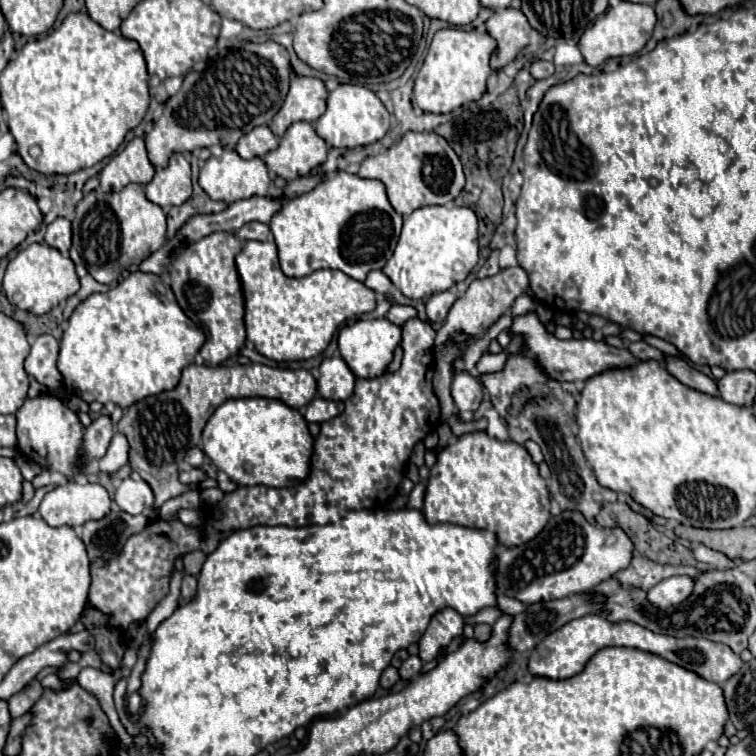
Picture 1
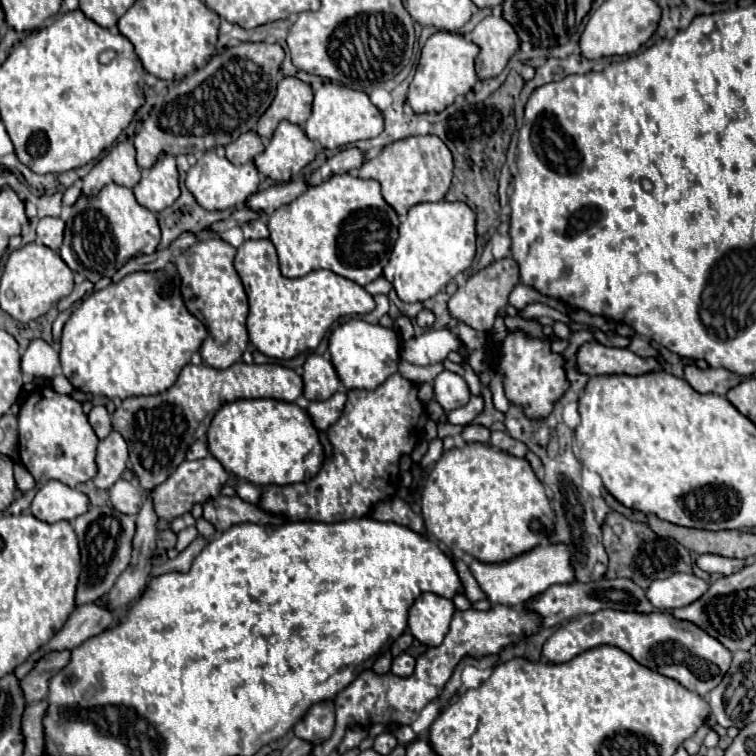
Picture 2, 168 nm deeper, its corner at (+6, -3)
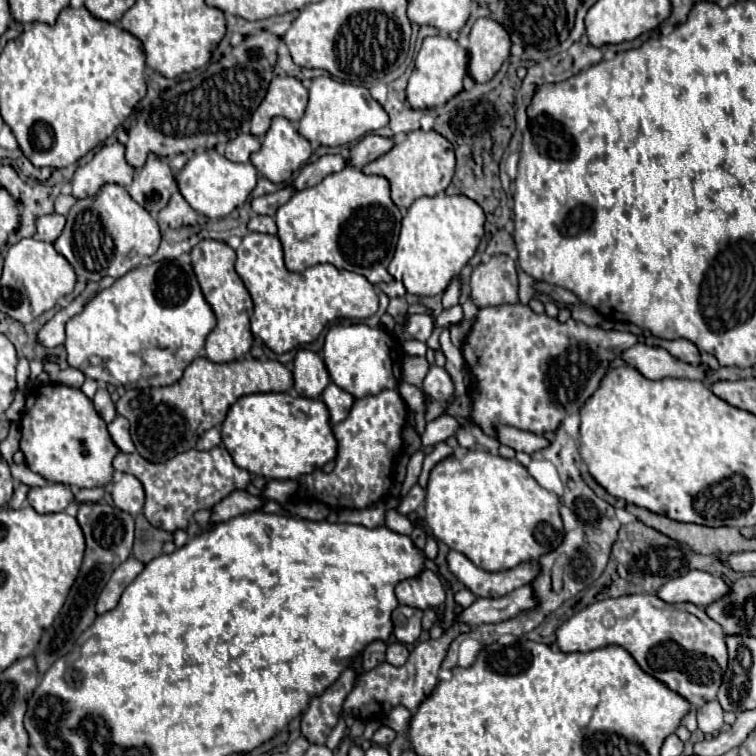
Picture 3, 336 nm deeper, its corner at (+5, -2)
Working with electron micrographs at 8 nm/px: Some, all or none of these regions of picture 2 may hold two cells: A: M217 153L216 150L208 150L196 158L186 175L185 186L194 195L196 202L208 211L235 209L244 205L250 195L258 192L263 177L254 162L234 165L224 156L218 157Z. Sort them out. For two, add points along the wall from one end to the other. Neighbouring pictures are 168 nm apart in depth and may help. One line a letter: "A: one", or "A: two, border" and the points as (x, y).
A: one

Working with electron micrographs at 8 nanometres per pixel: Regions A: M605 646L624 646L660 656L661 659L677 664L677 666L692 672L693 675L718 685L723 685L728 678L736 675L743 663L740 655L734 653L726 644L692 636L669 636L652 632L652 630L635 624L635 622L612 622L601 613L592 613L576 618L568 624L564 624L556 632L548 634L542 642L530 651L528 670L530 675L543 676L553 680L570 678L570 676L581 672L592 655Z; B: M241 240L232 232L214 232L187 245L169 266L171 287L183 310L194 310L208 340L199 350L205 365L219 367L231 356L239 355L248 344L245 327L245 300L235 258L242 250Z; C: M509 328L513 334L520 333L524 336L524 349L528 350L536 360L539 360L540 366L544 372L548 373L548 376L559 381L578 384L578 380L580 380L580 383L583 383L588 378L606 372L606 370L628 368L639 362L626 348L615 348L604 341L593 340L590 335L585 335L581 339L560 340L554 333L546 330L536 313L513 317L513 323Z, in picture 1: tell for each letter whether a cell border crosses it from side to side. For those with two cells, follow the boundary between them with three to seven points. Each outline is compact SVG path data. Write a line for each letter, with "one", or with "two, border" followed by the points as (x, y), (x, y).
A: one
B: one
C: one

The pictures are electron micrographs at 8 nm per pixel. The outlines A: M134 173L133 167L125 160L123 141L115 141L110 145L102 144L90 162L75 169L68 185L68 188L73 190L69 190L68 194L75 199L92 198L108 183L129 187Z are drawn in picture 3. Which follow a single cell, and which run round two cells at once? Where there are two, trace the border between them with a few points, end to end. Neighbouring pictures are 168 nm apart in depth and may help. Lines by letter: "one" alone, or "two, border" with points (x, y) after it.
A: one

